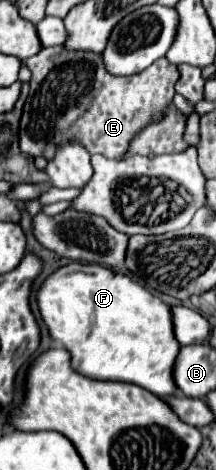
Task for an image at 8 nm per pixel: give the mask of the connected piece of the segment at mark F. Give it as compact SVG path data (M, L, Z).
M68 263L42 281L36 303L50 337L70 351L78 373L136 383L160 399L176 393L172 367L180 345L172 331L170 307L130 277L102 265Z

